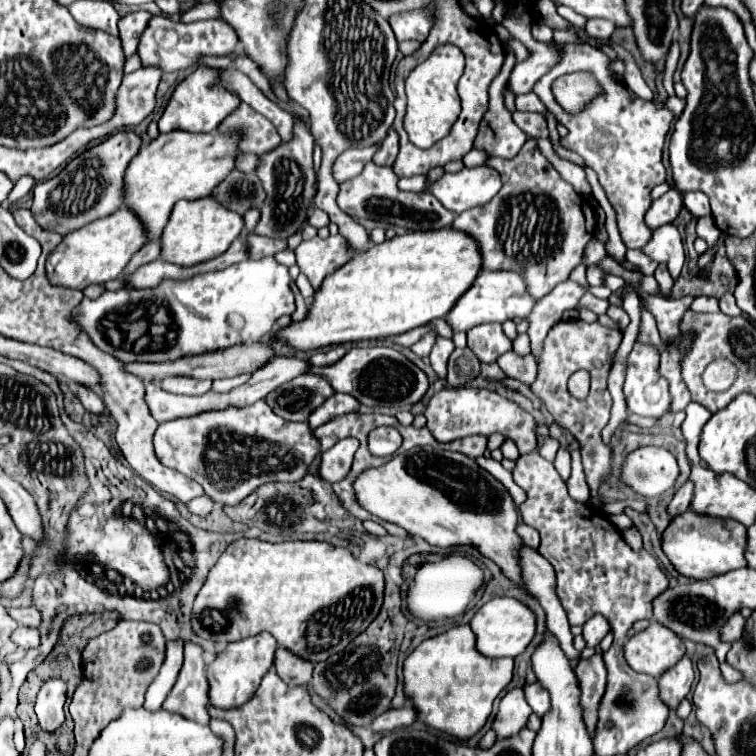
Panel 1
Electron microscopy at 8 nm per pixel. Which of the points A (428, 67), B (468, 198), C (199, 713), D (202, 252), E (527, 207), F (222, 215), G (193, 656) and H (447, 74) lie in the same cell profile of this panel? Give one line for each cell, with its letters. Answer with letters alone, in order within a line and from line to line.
A H
B
C G
D F
E

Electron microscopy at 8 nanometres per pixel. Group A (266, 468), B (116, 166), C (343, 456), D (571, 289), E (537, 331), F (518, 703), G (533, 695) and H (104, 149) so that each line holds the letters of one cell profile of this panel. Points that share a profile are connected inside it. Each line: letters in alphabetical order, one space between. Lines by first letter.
A
B H
C
D E
F
G

